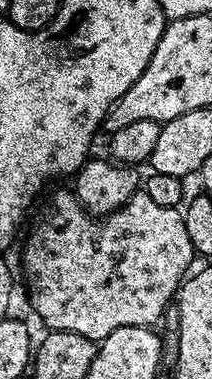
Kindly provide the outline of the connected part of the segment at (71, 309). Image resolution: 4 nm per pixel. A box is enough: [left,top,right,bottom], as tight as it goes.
[25,190,195,341]

